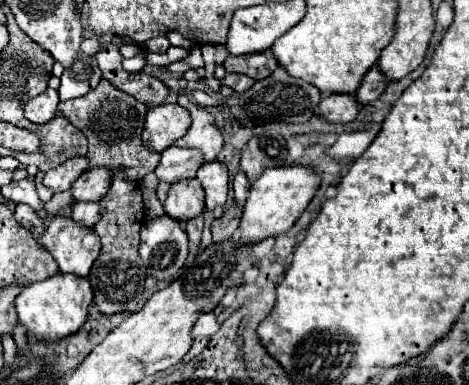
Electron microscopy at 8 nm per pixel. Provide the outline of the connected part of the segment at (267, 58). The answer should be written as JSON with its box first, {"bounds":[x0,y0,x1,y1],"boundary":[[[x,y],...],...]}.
{"bounds":[223,49,279,79],"boundary":[[[267,49],[263,53],[253,53],[253,55],[239,55],[239,57],[227,57],[223,63],[227,73],[243,73],[253,79],[263,79],[271,75],[279,65],[273,53]]]}

